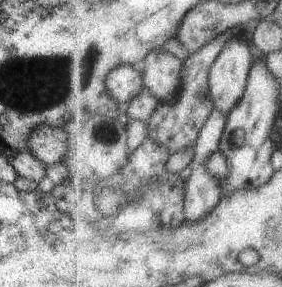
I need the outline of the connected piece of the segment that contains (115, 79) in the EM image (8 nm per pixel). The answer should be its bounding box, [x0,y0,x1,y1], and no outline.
[108,64,146,103]

